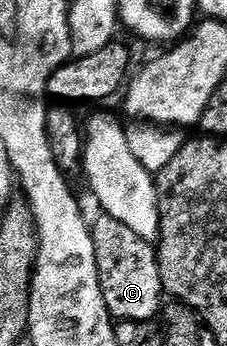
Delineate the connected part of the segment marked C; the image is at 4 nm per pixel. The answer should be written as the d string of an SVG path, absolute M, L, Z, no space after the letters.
M108 215L91 225L93 242L97 252L99 279L103 287L103 299L110 314L117 321L152 322L153 316L163 309L163 290L160 281L160 265L157 262L158 250L150 242L144 241L127 223Z

